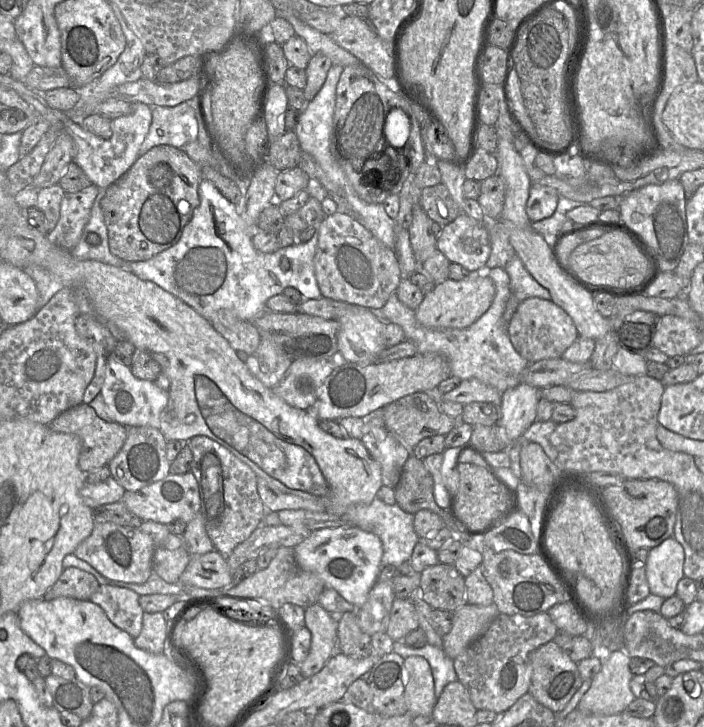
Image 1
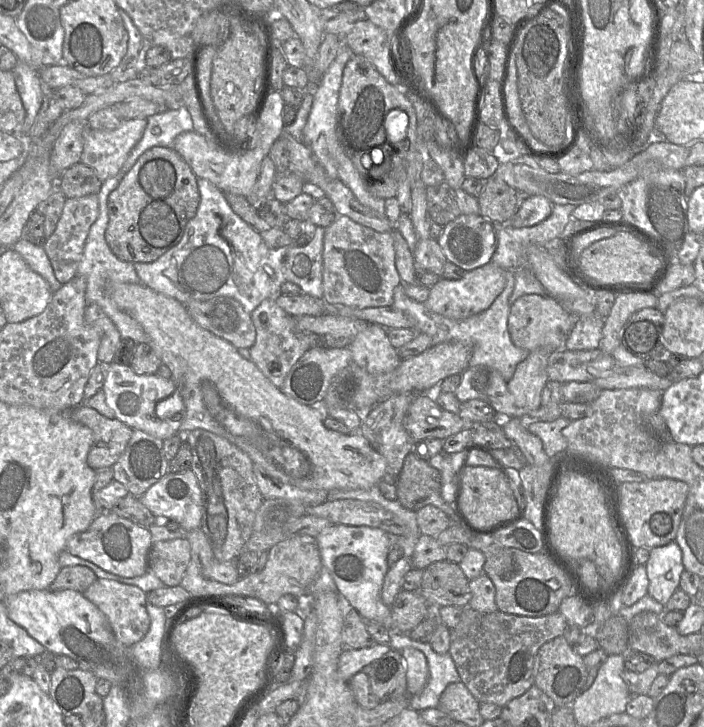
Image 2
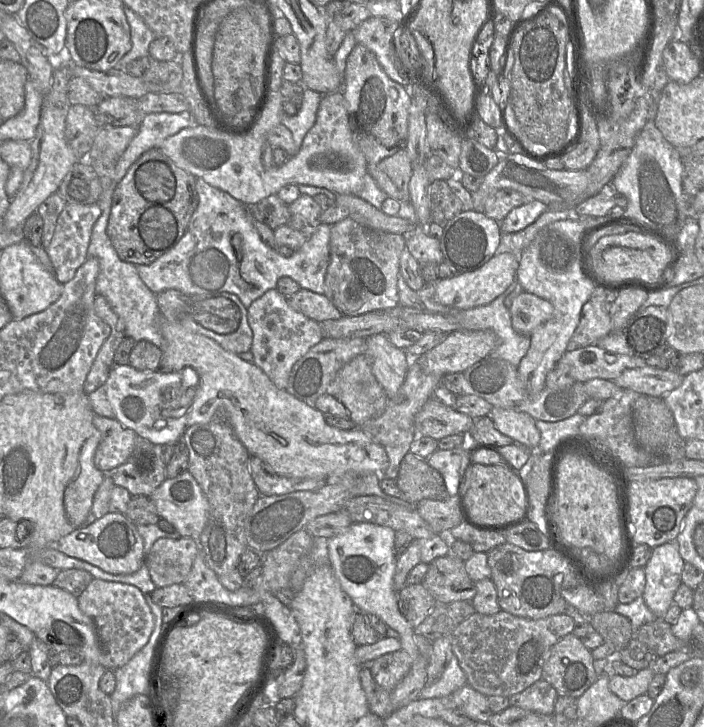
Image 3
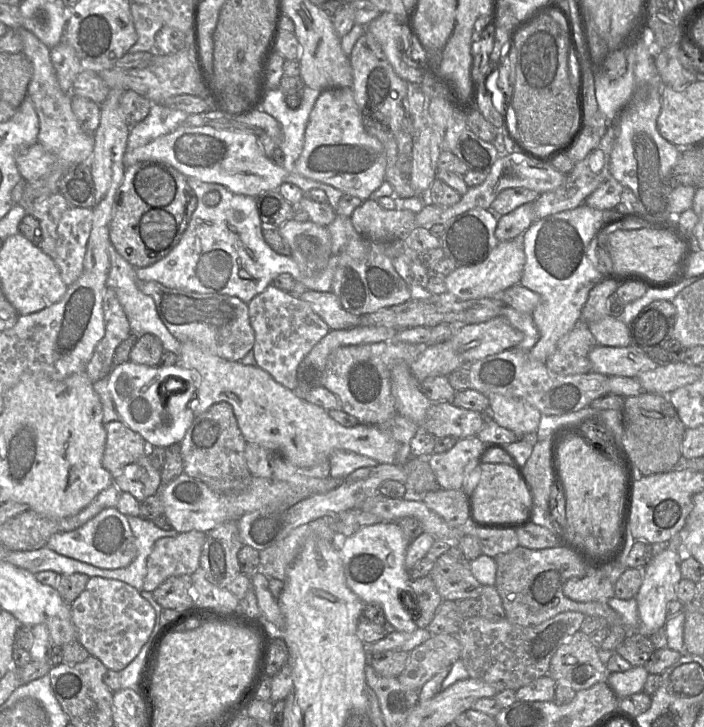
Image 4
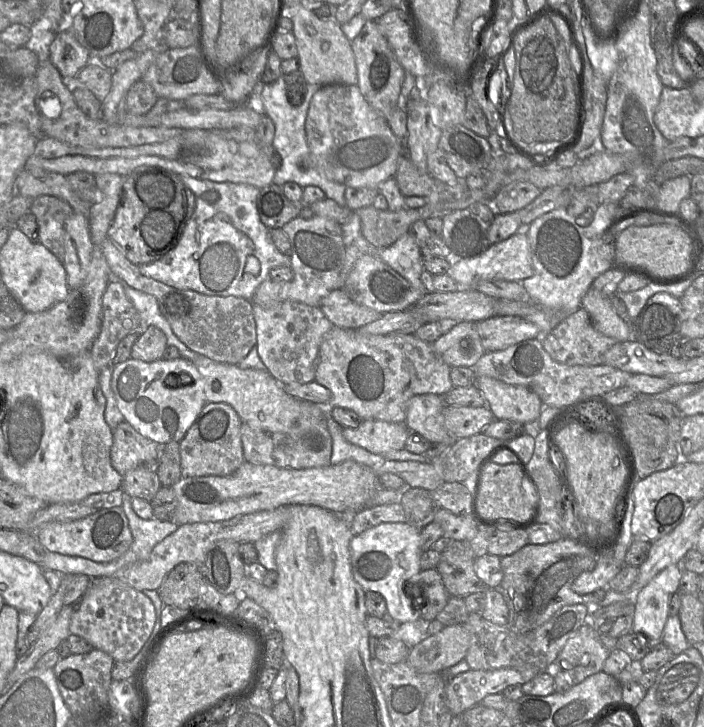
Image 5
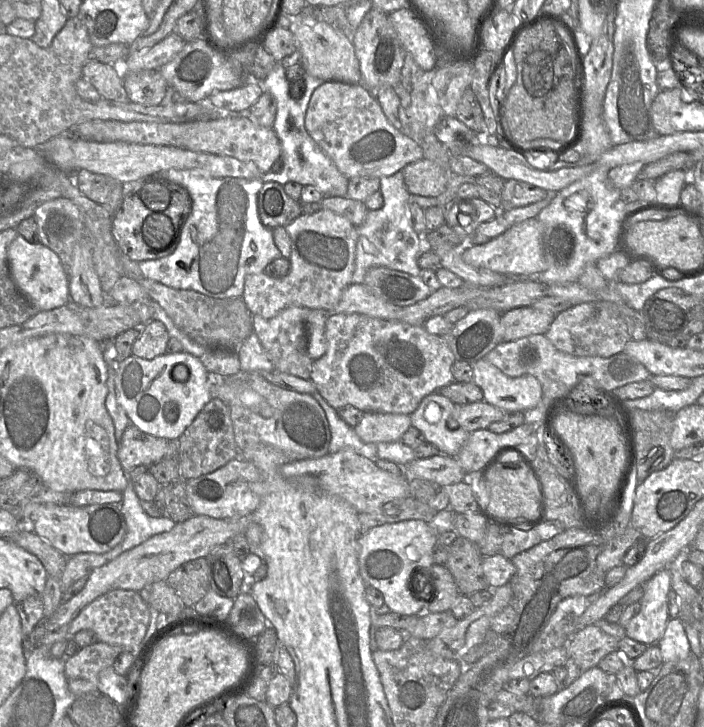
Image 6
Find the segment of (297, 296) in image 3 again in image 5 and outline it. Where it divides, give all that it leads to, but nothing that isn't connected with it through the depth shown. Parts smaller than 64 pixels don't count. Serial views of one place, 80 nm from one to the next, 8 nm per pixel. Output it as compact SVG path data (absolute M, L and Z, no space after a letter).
M343 289L333 290L324 297L319 308L333 326L342 329L358 329L382 316L373 309L353 302Z

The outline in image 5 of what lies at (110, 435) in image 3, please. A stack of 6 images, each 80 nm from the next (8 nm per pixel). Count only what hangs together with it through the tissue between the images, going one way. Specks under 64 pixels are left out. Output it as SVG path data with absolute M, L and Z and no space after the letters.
M121 422L113 430L110 460L122 476L141 464L159 458L163 446L137 432L128 422Z

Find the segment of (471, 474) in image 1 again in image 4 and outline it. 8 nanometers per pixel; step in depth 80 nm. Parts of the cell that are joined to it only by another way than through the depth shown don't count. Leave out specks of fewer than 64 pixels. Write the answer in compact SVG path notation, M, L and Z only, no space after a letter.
M483 464L480 480L476 488L470 492L473 516L484 522L504 523L518 521L525 517L525 503L528 494L523 481L510 464Z

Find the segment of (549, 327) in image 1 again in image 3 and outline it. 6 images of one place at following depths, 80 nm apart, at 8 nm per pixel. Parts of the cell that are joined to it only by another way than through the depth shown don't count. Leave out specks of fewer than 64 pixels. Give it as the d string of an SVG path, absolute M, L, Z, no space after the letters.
M522 291L510 306L511 325L521 335L531 335L535 328L547 322L554 313L553 305L533 294Z

